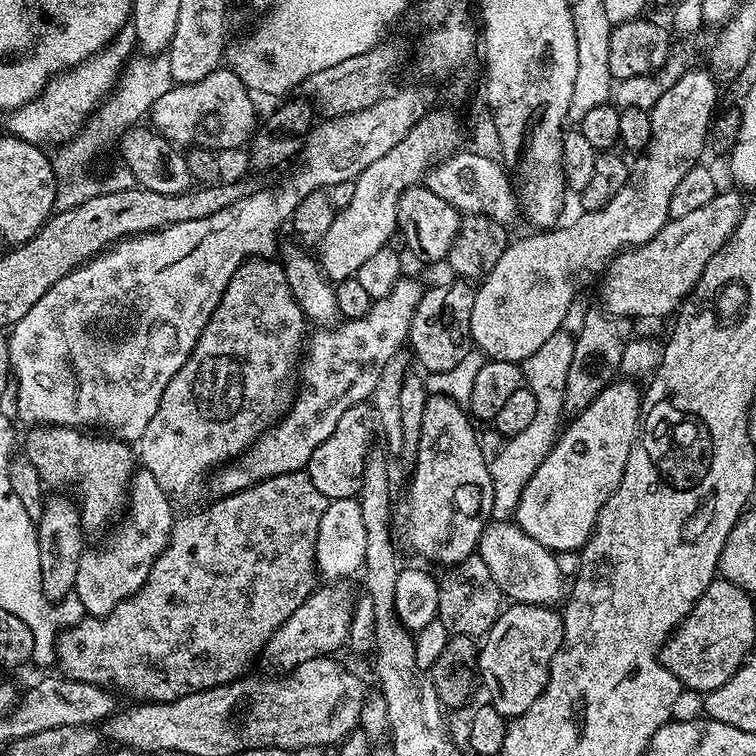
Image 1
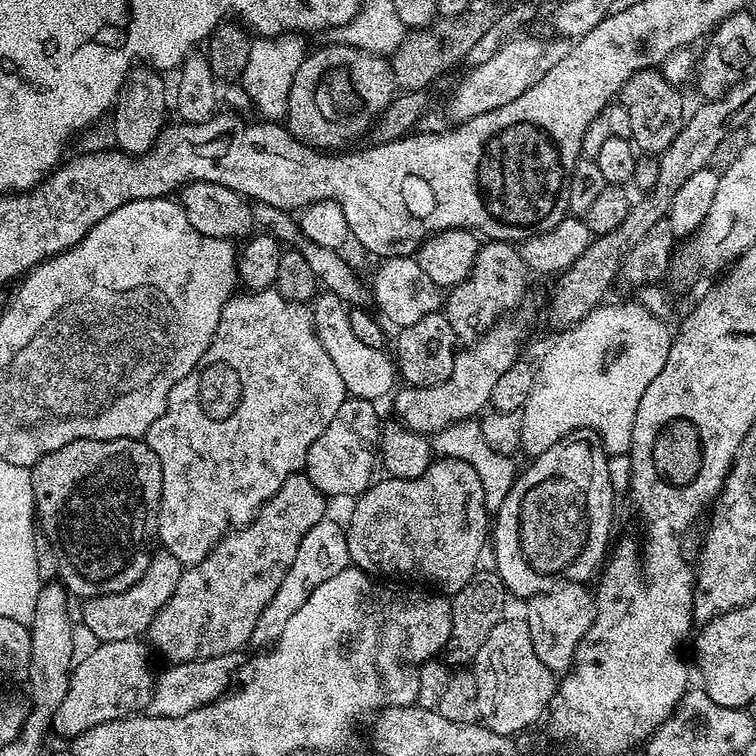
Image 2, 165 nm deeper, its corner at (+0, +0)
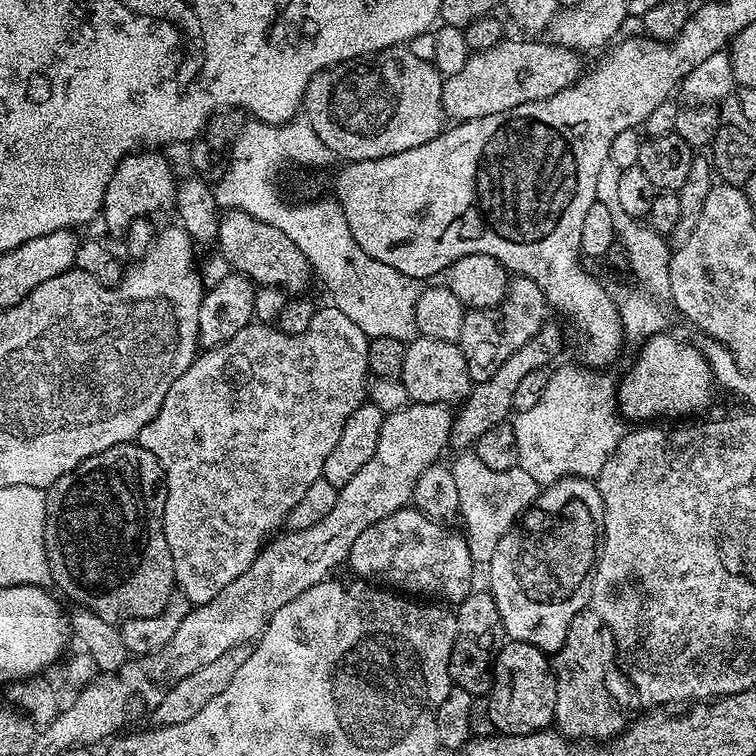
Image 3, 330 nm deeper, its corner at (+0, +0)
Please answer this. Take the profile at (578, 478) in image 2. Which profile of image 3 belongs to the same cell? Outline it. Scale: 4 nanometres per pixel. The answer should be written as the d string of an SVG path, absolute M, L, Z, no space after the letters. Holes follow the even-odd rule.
M566 476L547 485L525 509L519 521L502 534L492 560L486 565L486 571L487 587L498 606L500 626L508 640L521 640L546 654L559 652L570 622L589 607L592 573L596 570L596 558L602 543L603 522L602 498L595 483L591 479Z

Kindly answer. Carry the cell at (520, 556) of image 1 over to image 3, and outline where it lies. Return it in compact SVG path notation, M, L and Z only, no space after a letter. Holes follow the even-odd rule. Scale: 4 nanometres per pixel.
M591 610L580 612L570 622L568 633L564 638L564 645L554 656L554 671L556 674L556 697L554 698L555 731L573 742L608 742L620 735L626 727L624 707L630 700L630 685L624 675L616 654L616 639L602 622L598 613Z

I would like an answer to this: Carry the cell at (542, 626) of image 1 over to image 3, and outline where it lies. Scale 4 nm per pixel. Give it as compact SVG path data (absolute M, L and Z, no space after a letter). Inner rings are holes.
M508 640L505 648L501 647L494 656L494 667L492 669L492 689L488 691L486 703L488 703L488 720L493 724L497 733L505 736L521 736L522 734L534 734L535 732L543 732L553 723L552 715L554 714L554 698L556 697L556 674L553 665L550 663L549 657L540 648L530 646L521 640Z

